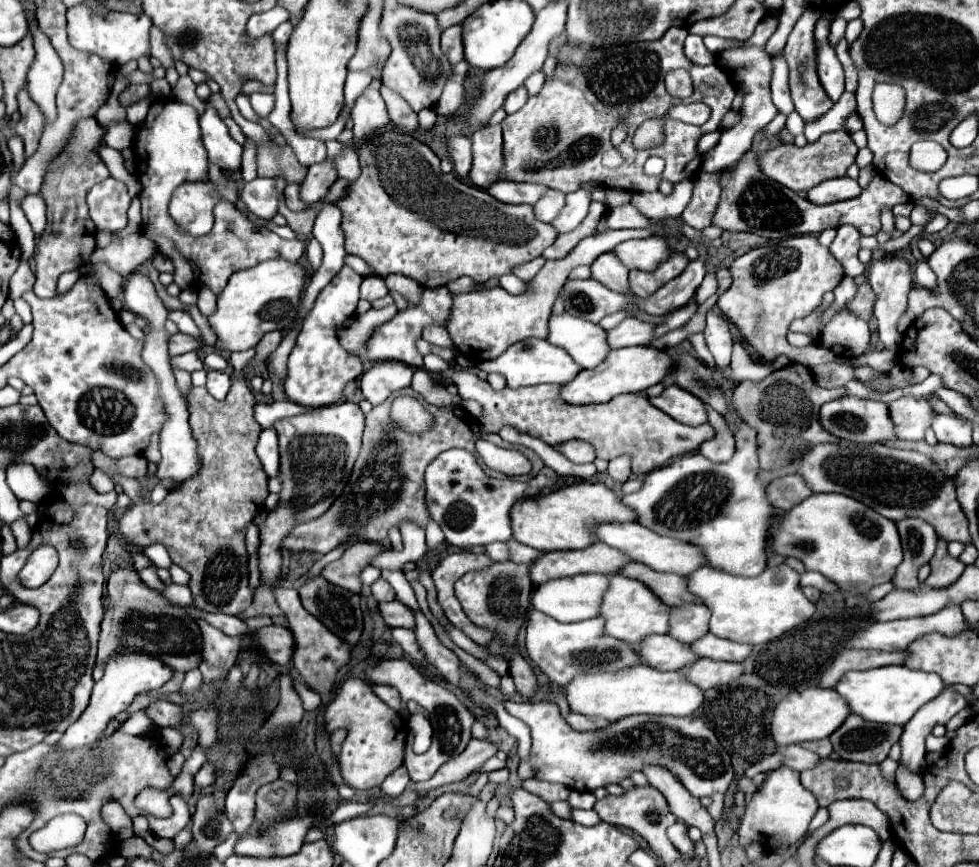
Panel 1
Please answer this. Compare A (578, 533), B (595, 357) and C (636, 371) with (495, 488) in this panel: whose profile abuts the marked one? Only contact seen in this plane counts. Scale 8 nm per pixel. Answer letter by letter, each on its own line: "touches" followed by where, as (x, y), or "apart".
A: touches (520, 501)
B: apart
C: apart

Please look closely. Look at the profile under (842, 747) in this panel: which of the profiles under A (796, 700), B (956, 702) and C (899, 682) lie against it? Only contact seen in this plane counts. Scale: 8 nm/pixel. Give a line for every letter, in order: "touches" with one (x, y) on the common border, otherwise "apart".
A: touches (839, 726)
B: touches (901, 734)
C: touches (877, 722)

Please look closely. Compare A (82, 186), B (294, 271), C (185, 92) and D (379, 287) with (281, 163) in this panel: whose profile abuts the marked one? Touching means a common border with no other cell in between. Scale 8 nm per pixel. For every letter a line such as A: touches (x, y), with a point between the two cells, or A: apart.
A: apart
B: apart
C: apart
D: apart

